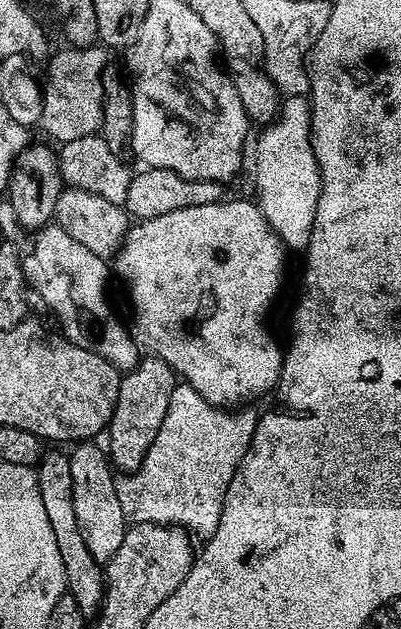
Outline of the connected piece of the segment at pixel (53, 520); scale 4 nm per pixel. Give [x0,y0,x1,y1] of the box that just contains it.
[35,450,106,604]

